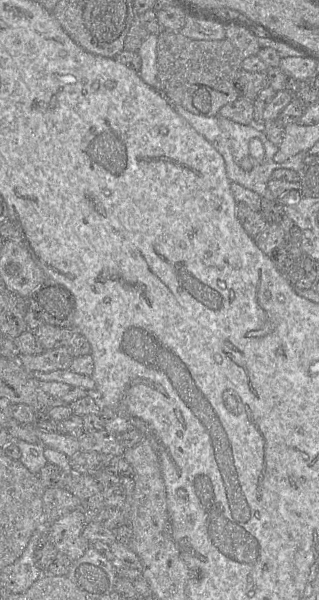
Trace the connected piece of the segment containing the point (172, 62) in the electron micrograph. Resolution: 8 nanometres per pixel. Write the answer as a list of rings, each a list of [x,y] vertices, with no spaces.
[[[160,29],[156,53],[159,93],[172,106],[180,106],[196,115],[215,117],[223,106],[239,98],[235,82],[237,73],[242,69],[243,58],[227,38],[195,40],[180,31]]]

